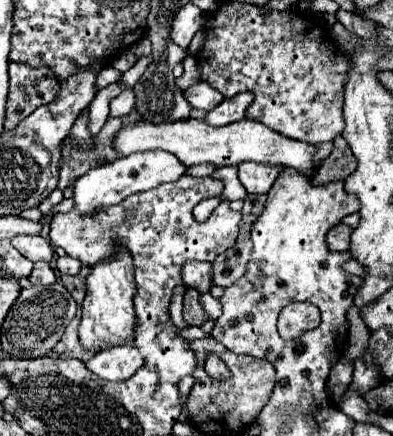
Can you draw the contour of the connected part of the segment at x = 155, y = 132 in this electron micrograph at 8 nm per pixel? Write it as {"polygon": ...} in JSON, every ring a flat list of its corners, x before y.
{"polygon":[[142,119,120,129,112,145,124,157,136,151,164,149,176,155,186,167,198,165,198,163,214,163,218,167,224,167,224,165,240,165,244,161,254,161,254,163,266,163,266,165,292,167,306,175,316,171,312,161,316,153,314,145,288,139,252,119,242,119,224,127,210,127,204,119,186,119,176,123,146,123,146,119]]}

